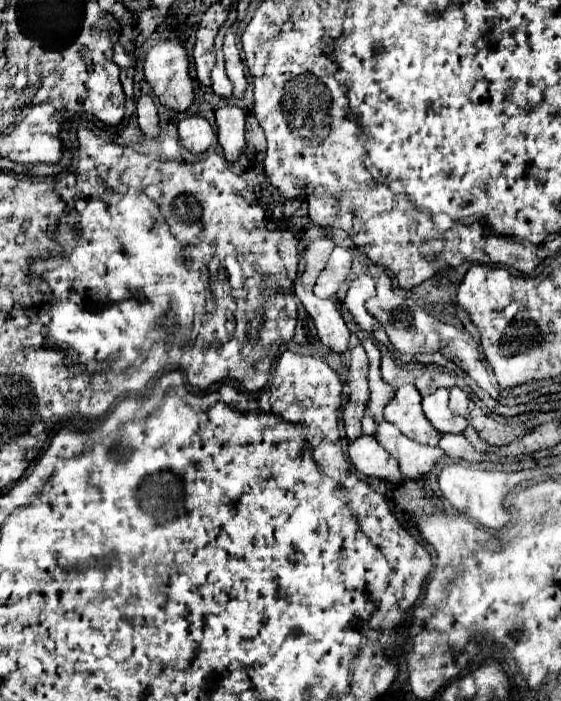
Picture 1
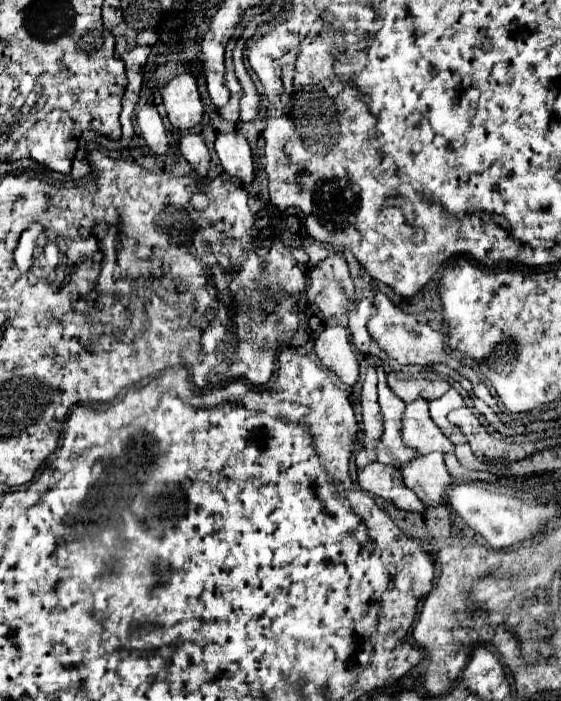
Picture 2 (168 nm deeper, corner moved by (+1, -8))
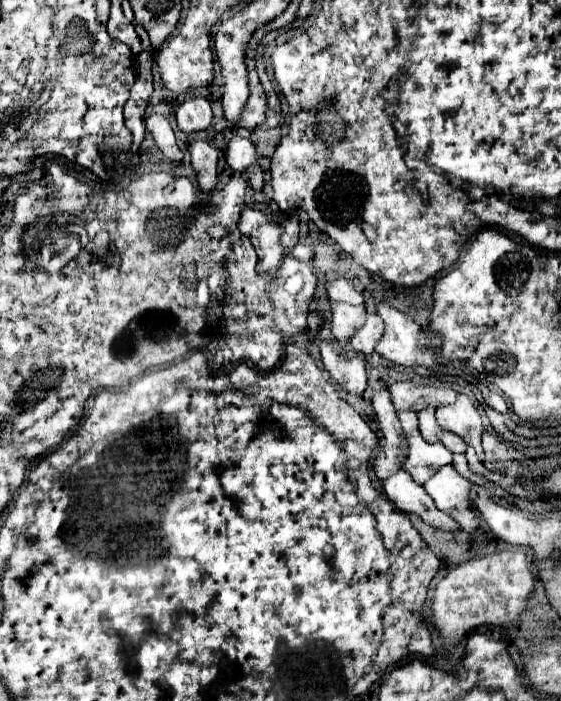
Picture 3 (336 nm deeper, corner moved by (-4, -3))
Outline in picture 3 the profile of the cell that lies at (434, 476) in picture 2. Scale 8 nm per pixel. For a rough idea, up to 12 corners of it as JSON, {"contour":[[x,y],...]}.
{"contour":[[443,465],[423,489],[467,533],[477,529],[471,483]]}

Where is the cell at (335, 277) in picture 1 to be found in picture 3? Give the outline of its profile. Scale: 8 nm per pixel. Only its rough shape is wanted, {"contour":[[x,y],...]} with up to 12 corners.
{"contour":[[331,301],[333,335],[347,345],[365,323],[365,307]]}

